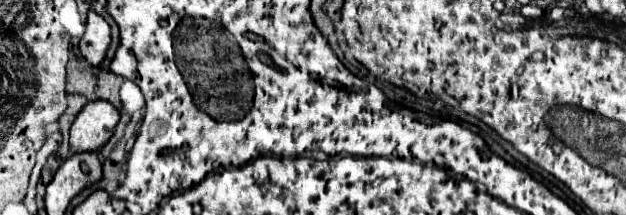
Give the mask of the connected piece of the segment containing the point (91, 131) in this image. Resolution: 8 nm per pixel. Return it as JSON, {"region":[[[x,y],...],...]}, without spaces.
{"region":[[[92,100],[76,114],[70,126],[70,146],[74,152],[100,150],[112,136],[116,122],[120,120],[118,110],[108,100]]]}

